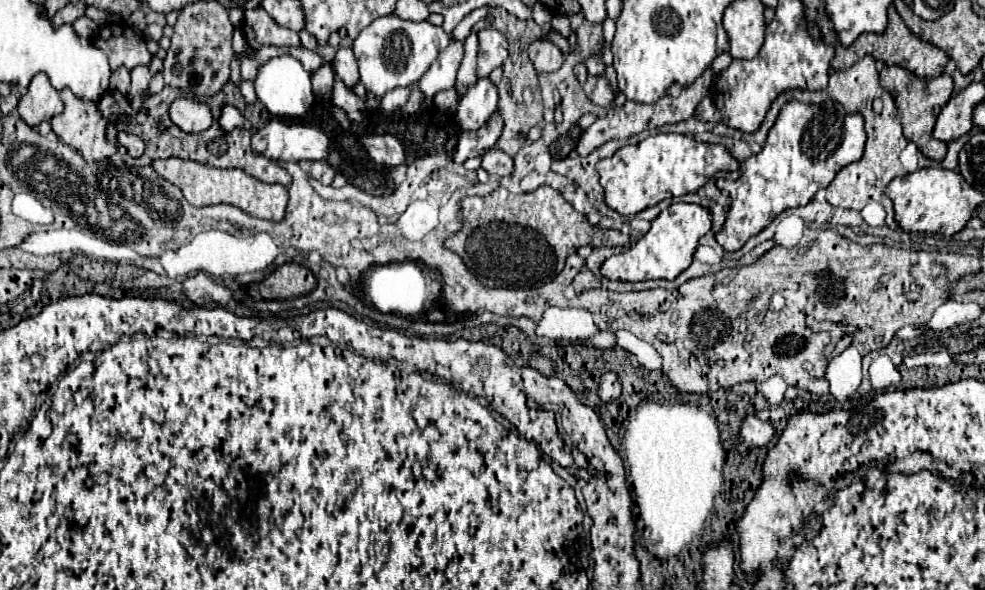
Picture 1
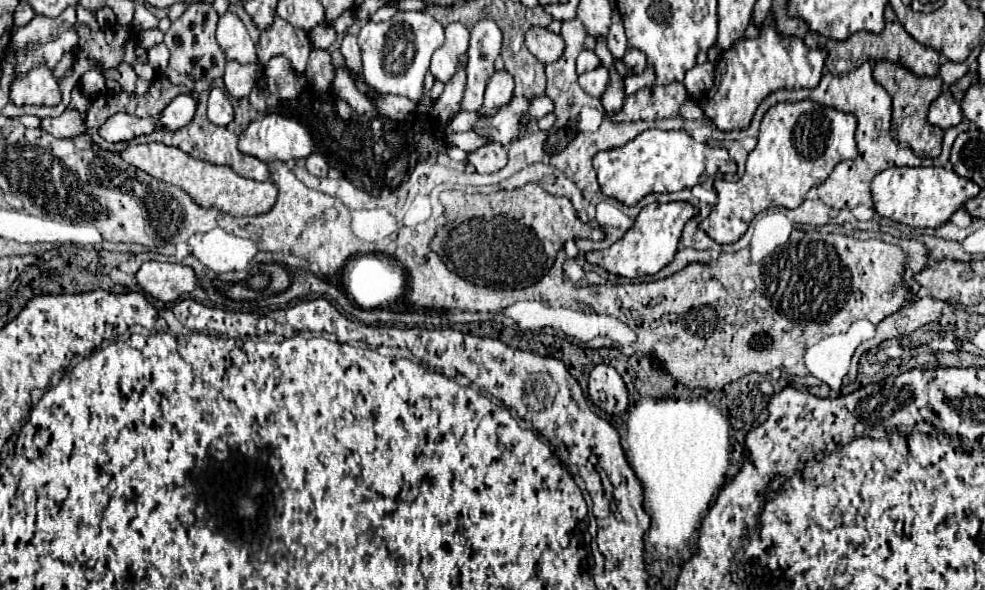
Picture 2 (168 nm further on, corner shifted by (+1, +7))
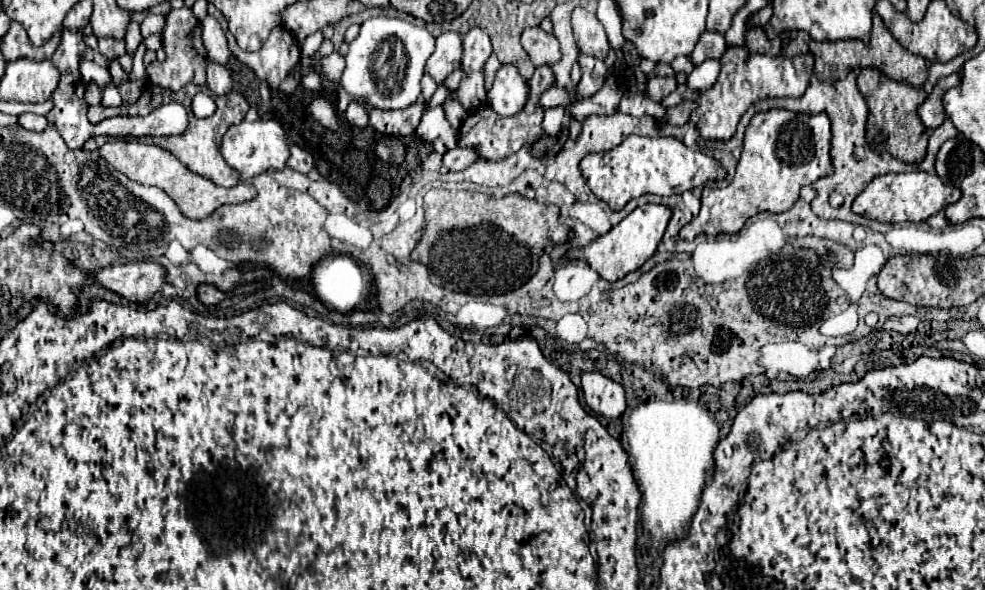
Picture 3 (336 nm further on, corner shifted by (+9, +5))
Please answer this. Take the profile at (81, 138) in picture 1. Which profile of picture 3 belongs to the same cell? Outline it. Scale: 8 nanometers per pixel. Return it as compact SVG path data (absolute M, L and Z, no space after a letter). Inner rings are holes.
M23 113L19 115L19 125L29 129L29 131L35 131L35 133L43 133L49 125L47 117L39 117L39 115L33 115L33 113Z

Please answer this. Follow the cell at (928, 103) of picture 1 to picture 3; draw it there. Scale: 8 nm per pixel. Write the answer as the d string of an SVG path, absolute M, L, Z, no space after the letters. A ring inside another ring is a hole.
M861 69L857 77L857 87L867 99L869 121L867 121L867 141L877 153L891 153L895 159L905 163L921 163L927 155L927 129L921 123L917 109L927 99L923 87L913 87L905 81L893 81L879 69Z

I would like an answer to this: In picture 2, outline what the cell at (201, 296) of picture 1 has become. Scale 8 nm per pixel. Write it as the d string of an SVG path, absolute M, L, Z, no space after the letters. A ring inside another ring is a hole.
M145 261L137 271L137 285L163 303L177 301L183 293L197 289L197 277L191 267L179 263Z

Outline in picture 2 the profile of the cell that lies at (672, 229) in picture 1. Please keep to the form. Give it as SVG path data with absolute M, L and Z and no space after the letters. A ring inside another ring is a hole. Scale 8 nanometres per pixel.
M651 203L641 209L637 219L633 221L633 227L619 239L615 241L609 249L601 251L591 251L585 255L587 263L599 265L609 273L621 275L621 277L645 277L657 273L661 267L673 261L673 255L677 251L677 243L681 239L681 231L685 223L697 215L697 209L691 203Z

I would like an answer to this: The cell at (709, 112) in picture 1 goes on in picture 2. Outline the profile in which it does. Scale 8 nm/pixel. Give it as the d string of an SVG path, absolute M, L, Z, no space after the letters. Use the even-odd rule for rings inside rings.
M687 101L685 105L681 105L679 115L685 117L685 119L701 119L703 117L703 111L701 111L701 107L695 101Z

